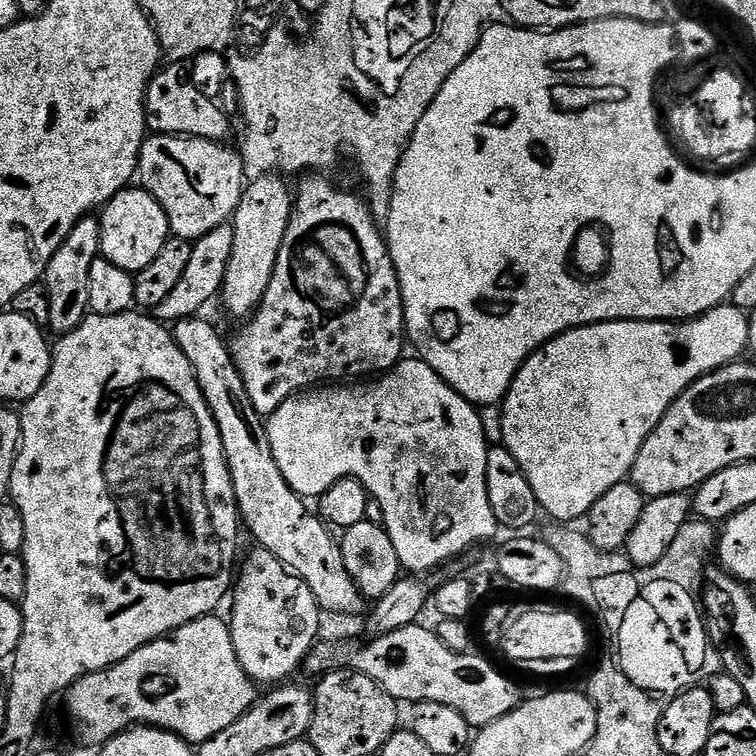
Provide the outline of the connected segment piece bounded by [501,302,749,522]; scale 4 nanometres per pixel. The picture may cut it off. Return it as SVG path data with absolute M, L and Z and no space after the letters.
M725 302L719 304L717 308L712 308L708 312L705 312L703 316L696 317L695 320L687 322L665 322L663 320L606 320L602 324L585 324L582 328L572 328L569 332L564 332L560 336L556 336L548 344L543 344L539 350L533 354L527 362L518 370L518 374L514 378L514 382L510 386L510 390L504 395L502 401L502 434L504 435L503 447L510 450L510 454L514 454L514 462L518 462L518 466L522 466L522 474L526 474L526 482L530 482L530 490L534 490L534 494L538 498L541 509L545 513L549 512L553 516L553 521L556 522L576 522L579 518L587 517L589 510L594 506L594 502L598 502L598 498L602 498L602 494L606 494L606 490L610 490L610 486L618 486L625 483L629 479L634 462L638 458L638 450L642 450L642 446L646 442L646 438L649 434L658 426L658 422L666 414L666 410L672 405L679 396L686 391L693 382L698 378L702 378L706 374L710 374L714 370L718 370L722 366L727 364L735 364L741 359L740 355L745 355L748 346L748 318L749 313L743 312L740 308L735 308L731 302Z

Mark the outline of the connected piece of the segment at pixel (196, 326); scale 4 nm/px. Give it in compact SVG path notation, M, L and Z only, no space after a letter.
M197 314L185 320L177 320L171 333L182 354L186 354L186 362L190 362L198 378L198 386L214 414L214 422L222 438L222 446L236 495L236 506L243 527L247 533L249 530L259 547L274 553L288 569L304 579L321 609L337 611L341 614L361 615L366 608L366 599L346 570L337 537L332 537L333 533L329 525L325 524L313 509L311 512L304 505L307 504L305 497L298 495L288 485L286 478L282 478L282 470L278 470L278 462L274 462L274 450L270 450L270 438L265 421L254 410L254 402L250 402L250 394L246 394L246 386L242 382L236 363L232 360L229 341L226 336L224 340L223 334L210 321L203 320L204 318L203 315Z

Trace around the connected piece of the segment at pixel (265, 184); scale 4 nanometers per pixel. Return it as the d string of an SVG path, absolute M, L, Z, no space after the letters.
M280 174L255 177L245 187L236 215L230 221L234 230L234 251L230 253L230 266L226 266L222 301L225 310L239 322L247 321L262 302L278 262L278 250L282 250L282 238L286 238L294 196L291 191L288 193L288 184L283 179L287 180Z

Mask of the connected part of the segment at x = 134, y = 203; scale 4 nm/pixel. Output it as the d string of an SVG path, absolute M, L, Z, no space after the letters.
M129 186L118 193L110 203L104 205L98 219L101 257L133 274L150 266L170 238L168 219L162 206L140 186Z

